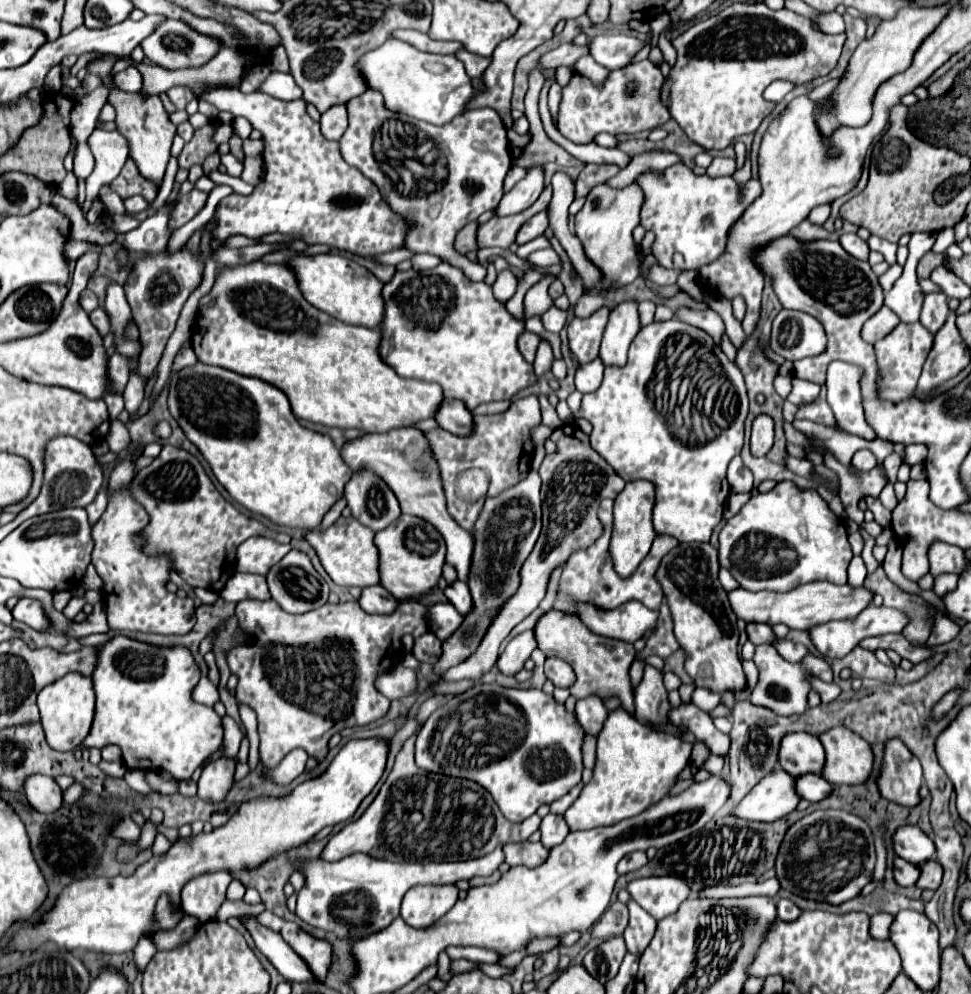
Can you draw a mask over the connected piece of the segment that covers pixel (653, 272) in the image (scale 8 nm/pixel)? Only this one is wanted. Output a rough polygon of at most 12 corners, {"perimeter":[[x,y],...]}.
{"perimeter":[[652,266],[646,280],[666,286],[674,284],[680,272]]}

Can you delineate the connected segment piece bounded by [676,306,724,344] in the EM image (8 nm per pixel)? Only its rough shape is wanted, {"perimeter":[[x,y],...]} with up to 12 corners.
{"perimeter":[[676,310],[676,318],[708,332],[716,344],[724,332],[722,318],[710,310]]}

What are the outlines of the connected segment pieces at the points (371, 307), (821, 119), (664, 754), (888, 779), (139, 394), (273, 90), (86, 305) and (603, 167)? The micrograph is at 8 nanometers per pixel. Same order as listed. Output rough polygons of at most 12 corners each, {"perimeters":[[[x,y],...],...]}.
{"perimeters":[[[338,254],[296,256],[304,298],[378,328],[384,282]],[[952,4],[902,8],[860,42],[822,134],[864,126],[872,96],[910,66]],[[624,708],[598,734],[570,830],[610,826],[670,794],[692,744]],[[898,738],[886,742],[878,778],[886,800],[922,800],[922,766]],[[126,386],[126,410],[134,416],[144,402],[144,386]],[[272,72],[260,86],[280,100],[302,98],[290,74]],[[92,290],[80,296],[82,308],[90,314],[98,308],[98,298]],[[586,164],[576,180],[576,198],[618,172],[616,164]]]}

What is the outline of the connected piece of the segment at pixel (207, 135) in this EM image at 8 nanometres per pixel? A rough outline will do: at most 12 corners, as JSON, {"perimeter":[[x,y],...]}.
{"perimeter":[[218,122],[194,132],[180,154],[180,168],[202,164],[218,150]]}

